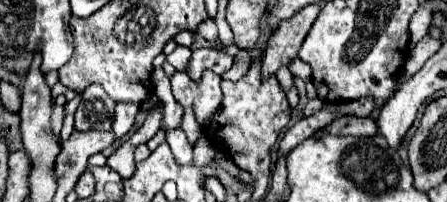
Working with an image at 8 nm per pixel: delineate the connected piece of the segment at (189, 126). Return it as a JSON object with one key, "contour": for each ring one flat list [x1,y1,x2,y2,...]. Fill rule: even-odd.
{"contour":[[184,108,184,115,182,117,180,128,185,132,190,144,195,144,200,138,202,130,196,122,192,108]]}

